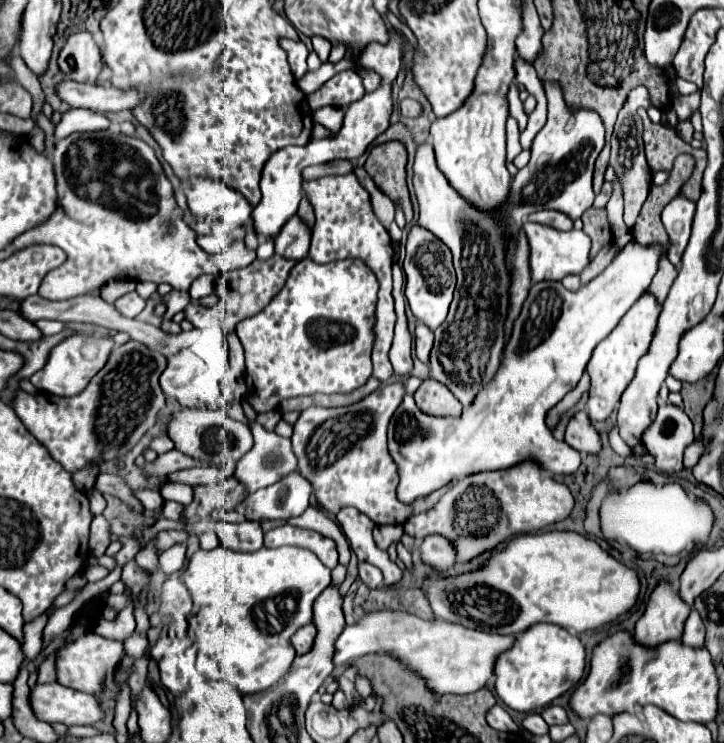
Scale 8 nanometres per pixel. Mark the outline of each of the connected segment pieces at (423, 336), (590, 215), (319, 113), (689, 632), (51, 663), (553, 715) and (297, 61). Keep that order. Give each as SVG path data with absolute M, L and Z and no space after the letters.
M416 322L414 350L416 350L416 356L418 356L424 364L428 364L428 354L430 354L432 342L434 342L434 334L432 334L432 330L426 328L422 322Z
M590 208L582 216L582 222L584 222L584 232L592 238L592 256L594 256L612 238L610 226L606 222L606 212Z
M322 108L314 112L314 120L332 132L338 132L342 128L342 118L344 118L344 110L340 108Z
M696 610L690 612L686 626L684 626L684 644L690 648L704 646L704 624L700 620L700 614Z
M54 650L42 664L40 664L40 668L38 668L38 684L44 684L44 682L48 682L48 684L52 684L52 682L56 682L56 652L58 650Z
M548 706L548 708L542 710L540 716L542 716L550 726L554 726L554 724L568 724L568 712L566 712L566 708L562 708L562 706Z
M282 40L280 42L282 48L288 52L288 60L290 60L290 66L292 66L292 72L296 78L302 78L306 74L306 58L308 58L308 50L306 46L298 40L298 42L292 42L292 40Z

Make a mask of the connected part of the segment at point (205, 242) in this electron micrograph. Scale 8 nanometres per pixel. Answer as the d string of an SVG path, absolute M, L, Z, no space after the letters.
M208 234L208 236L198 236L198 246L208 252L208 254L218 254L228 246L230 238L228 236L216 236L216 234Z

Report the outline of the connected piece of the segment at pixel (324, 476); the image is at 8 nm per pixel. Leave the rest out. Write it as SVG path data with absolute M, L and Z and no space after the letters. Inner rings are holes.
M400 382L382 384L352 406L306 408L296 420L292 450L298 458L298 470L312 484L318 506L330 516L336 516L344 506L352 506L374 520L374 524L404 524L412 514L432 508L432 504L448 492L446 488L440 488L432 492L432 496L416 500L416 504L400 504L396 496L398 472L396 462L388 456L386 428L404 394L406 390Z

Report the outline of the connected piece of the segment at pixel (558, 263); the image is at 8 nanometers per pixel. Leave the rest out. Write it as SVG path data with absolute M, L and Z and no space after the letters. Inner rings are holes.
M526 222L522 228L530 244L532 282L562 280L568 274L580 274L590 264L590 238L582 230L560 232L560 230L552 230L544 224L534 224L534 222Z

